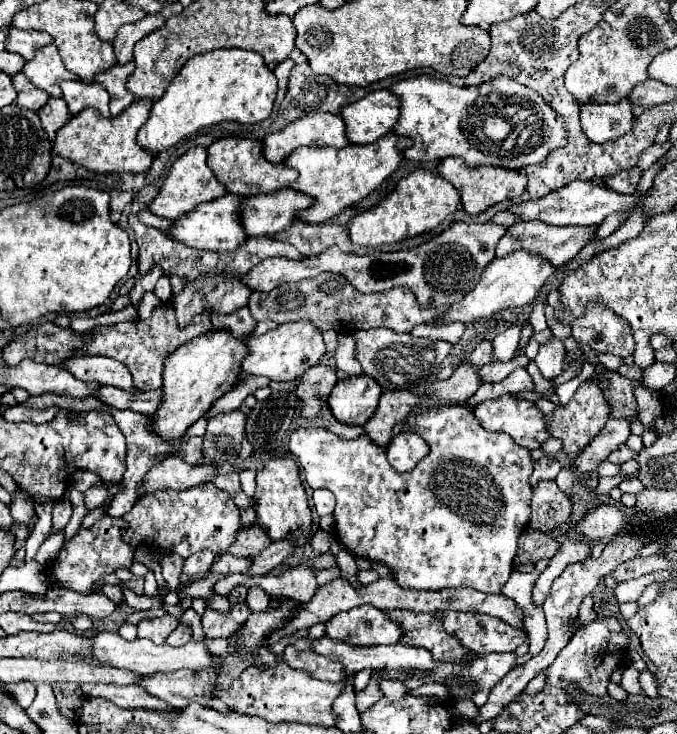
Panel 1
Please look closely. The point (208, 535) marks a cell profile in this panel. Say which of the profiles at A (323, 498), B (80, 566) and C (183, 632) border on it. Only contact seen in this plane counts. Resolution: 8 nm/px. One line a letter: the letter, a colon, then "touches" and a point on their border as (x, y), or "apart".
A: apart
B: touches (123, 534)
C: apart

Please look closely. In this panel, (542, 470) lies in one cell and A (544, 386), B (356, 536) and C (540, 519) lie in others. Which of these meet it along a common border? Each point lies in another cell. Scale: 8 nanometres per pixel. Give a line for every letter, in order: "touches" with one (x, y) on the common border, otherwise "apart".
A: apart
B: touches (530, 474)
C: touches (542, 480)

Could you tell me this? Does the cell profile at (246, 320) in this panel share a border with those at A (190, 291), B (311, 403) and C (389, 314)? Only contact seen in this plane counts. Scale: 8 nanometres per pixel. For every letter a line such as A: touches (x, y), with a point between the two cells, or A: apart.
A: touches (230, 313)
B: apart
C: touches (251, 314)

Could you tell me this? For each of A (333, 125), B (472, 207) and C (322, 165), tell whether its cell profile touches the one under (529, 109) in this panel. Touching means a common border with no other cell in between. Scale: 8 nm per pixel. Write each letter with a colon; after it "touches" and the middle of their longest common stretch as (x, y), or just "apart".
A: apart
B: touches (480, 166)
C: touches (404, 136)

